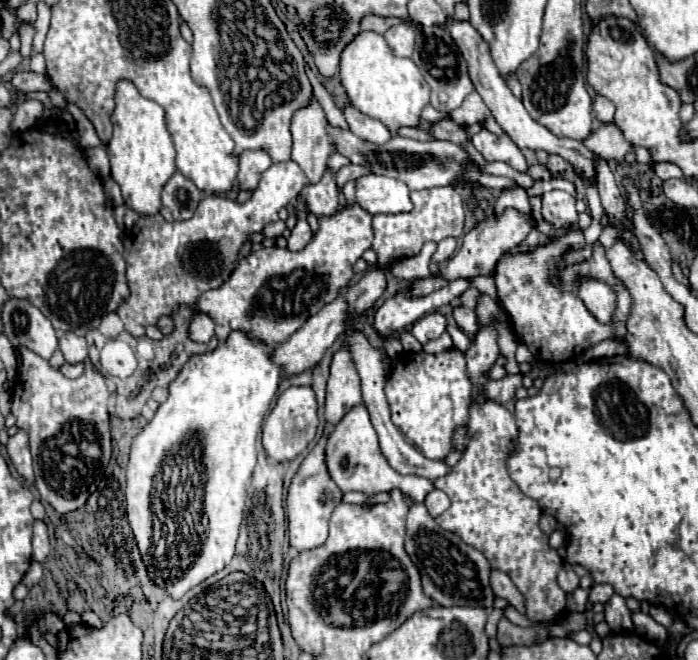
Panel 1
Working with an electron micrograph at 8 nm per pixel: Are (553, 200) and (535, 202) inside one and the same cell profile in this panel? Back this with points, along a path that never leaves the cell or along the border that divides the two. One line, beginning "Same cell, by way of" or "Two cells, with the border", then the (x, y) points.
Two cells, with the border (542, 196), (542, 215), (544, 219), (549, 224), (551, 224), (551, 226), (555, 226), (555, 228), (557, 229), (562, 229)

